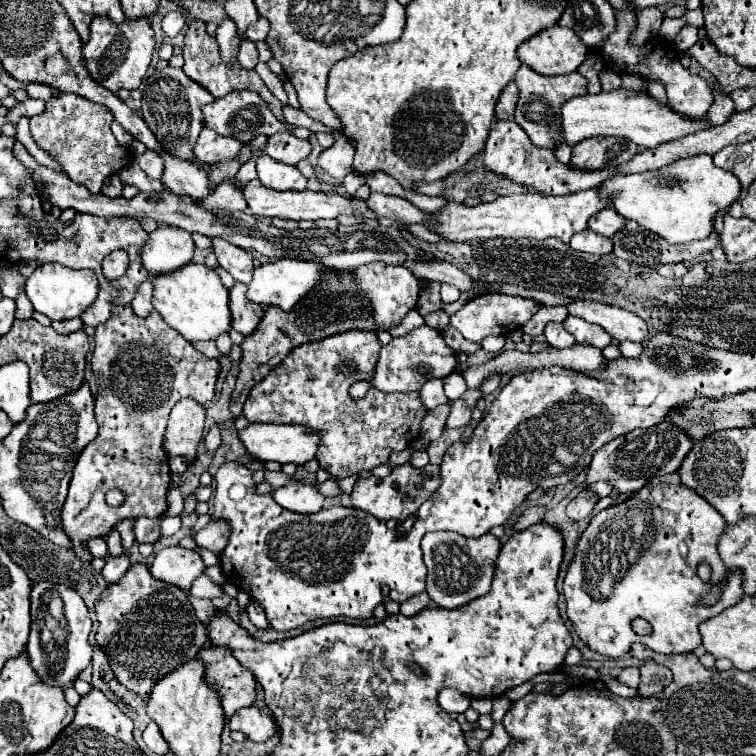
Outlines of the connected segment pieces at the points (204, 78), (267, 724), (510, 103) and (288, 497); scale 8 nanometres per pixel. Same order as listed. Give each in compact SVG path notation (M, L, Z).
M190 21L188 27L186 27L186 33L184 33L184 49L182 49L182 55L184 55L184 73L188 77L192 77L196 83L200 83L204 89L208 89L214 97L224 97L232 91L242 91L242 89L250 89L250 91L258 91L260 97L264 97L264 101L268 103L268 107L272 109L272 113L282 121L284 121L284 115L282 115L282 103L268 91L268 87L262 83L262 79L258 77L256 71L248 71L244 69L238 61L236 63L224 63L220 59L220 49L218 49L218 43L212 35L206 33L206 27L198 21Z
M254 705L236 711L236 715L230 717L228 725L232 731L242 731L248 739L258 743L276 733L276 723L266 715L264 709L258 709Z
M508 83L496 103L496 119L512 119L514 117L514 109L518 103L518 87L514 83Z
M296 481L274 489L272 497L280 507L294 513L316 513L322 509L324 503L324 495L320 495L320 491L314 485L304 485Z

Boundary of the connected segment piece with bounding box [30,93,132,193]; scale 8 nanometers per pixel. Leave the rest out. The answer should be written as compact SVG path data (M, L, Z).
M62 93L46 103L44 113L30 117L30 135L40 149L60 163L72 181L84 185L90 193L100 193L102 183L132 161L128 149L120 147L114 139L110 131L112 121L114 117L106 107L80 99L78 95Z

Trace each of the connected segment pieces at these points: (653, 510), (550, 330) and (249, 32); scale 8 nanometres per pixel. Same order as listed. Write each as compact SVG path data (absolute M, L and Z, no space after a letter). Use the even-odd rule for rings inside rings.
M646 485L636 491L630 501L620 505L606 507L598 515L592 517L588 529L582 533L580 543L576 547L574 561L570 563L568 575L564 579L564 597L566 597L566 615L574 625L576 635L588 645L590 651L618 659L630 651L634 643L644 643L656 653L688 653L694 651L702 637L698 633L698 625L716 617L726 607L740 601L742 591L742 575L736 569L728 569L718 555L718 539L724 531L726 523L722 515L708 505L700 495L684 485ZM700 563L708 563L712 569L710 583L704 583L696 569ZM726 575L726 589L722 597L712 607L698 607L698 599L708 591L712 583L720 583ZM634 617L642 617L652 625L652 633L648 637L640 637L632 631L630 621Z
M550 323L546 329L544 329L544 337L546 341L556 347L556 349L564 349L564 347L570 347L574 345L574 337L560 325L560 323Z
M259 17L258 21L246 30L246 36L253 42L263 41L268 35L270 24L267 19Z

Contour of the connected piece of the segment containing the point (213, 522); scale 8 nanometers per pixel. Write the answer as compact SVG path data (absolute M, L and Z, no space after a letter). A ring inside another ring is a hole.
M210 519L210 523L194 535L194 541L196 545L206 547L220 555L228 543L228 535L230 535L228 523L224 523L222 519Z

